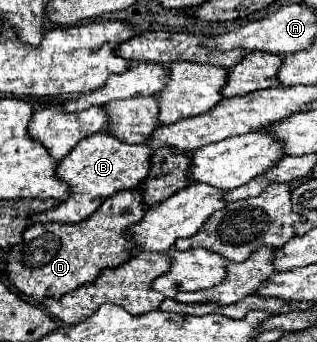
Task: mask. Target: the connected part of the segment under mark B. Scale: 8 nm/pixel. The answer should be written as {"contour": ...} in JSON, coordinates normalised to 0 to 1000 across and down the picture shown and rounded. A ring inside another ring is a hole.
{"contour":[[[303,386],[278,404],[259,404],[240,433],[189,468],[189,485],[177,509],[221,532],[221,579],[196,591],[183,608],[107,626],[101,649],[252,649],[278,637],[297,614],[315,608],[315,596],[366,567],[372,556],[391,550],[429,550],[461,515],[467,515],[467,485],[473,485],[479,439],[467,427],[442,421],[397,421],[379,415],[366,398],[341,386]]]}

